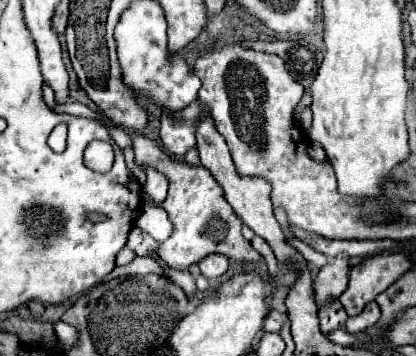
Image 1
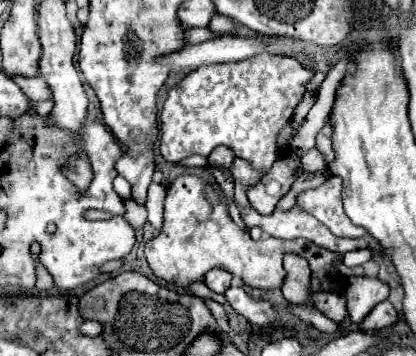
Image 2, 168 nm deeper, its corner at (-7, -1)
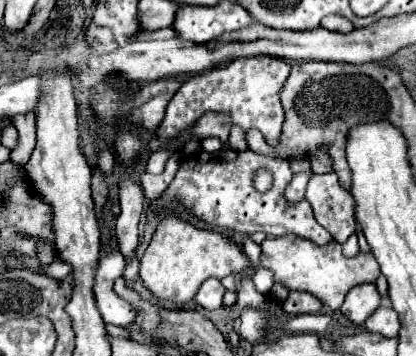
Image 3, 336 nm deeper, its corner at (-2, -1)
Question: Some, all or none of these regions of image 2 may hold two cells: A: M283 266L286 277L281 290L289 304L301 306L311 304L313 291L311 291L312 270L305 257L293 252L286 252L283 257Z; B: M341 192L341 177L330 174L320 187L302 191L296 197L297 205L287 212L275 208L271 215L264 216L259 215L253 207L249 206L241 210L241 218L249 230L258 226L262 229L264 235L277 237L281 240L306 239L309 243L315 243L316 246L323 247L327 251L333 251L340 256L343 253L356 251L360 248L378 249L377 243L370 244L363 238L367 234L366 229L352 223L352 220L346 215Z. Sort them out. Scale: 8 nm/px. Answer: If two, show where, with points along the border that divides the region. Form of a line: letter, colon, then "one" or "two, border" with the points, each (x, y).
A: one
B: two, border (296, 205), (314, 216), (334, 234), (341, 237), (362, 238)

